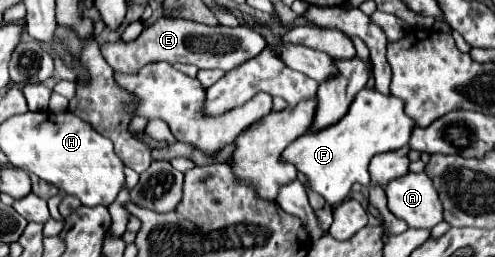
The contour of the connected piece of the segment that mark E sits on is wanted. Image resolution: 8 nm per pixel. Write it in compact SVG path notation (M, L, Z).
M158 19L132 43L108 43L102 47L104 59L116 71L136 71L144 63L168 61L168 63L190 63L198 69L234 69L240 63L256 57L266 47L266 39L246 25L224 27L224 25L202 25L188 19Z

